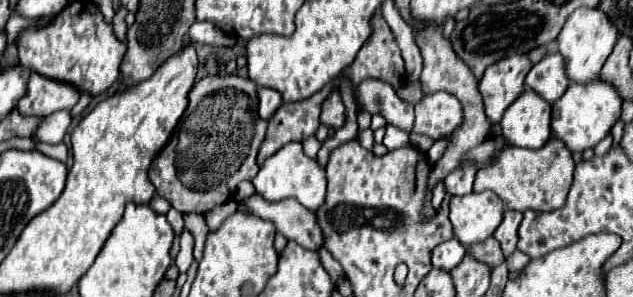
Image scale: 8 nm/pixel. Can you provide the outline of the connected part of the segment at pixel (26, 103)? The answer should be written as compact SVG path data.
M30 72L26 94L18 102L22 114L48 116L56 110L70 110L80 100L80 90L72 84Z

